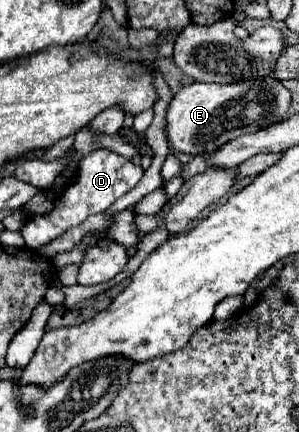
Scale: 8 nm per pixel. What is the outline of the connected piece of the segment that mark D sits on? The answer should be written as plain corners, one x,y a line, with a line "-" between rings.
98,149
94,153
90,153
88,157
84,157
80,161
80,169
78,169
78,179
74,179
54,201
54,209
50,215
46,217
34,217
28,219
22,227
22,235
24,241
30,249
38,249
40,245
50,243
52,239
60,237
64,231
68,231
70,227
80,225
86,217
106,211
116,199
120,199
122,195
126,195
128,191
132,191
136,187
136,183
140,183
144,175
144,169
140,165
134,165
130,159
112,153
108,149

